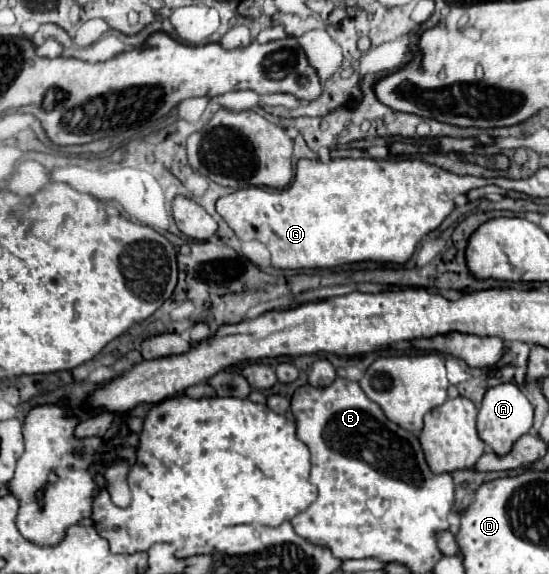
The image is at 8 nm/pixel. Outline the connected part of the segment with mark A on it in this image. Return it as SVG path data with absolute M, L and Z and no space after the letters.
M503 383L503 385L497 385L497 387L491 387L485 397L483 397L483 405L479 409L479 417L477 417L477 433L481 437L481 441L485 445L489 445L493 449L495 455L503 457L511 451L513 443L529 433L533 425L533 407L531 403L527 401L527 397L523 395L523 391L513 385L513 383Z

